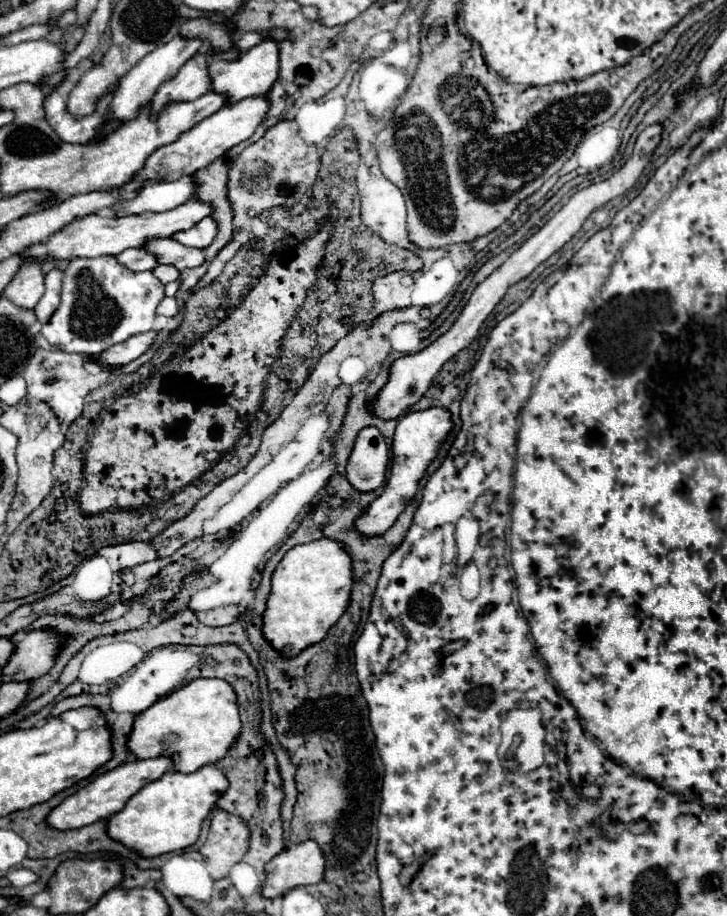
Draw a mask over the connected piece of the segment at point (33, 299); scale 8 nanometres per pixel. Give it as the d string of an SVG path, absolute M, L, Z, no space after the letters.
M37 257L23 259L19 271L13 275L3 295L23 309L33 309L43 295L43 273Z

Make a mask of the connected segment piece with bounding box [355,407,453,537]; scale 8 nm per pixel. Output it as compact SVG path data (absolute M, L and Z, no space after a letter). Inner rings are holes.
M425 409L425 411L413 411L399 419L395 435L393 435L393 461L391 461L391 475L389 483L385 485L385 491L355 519L355 531L361 537L377 537L383 535L397 519L397 515L405 509L405 505L413 499L419 487L419 479L427 471L429 463L435 459L437 449L441 441L445 441L449 429L453 427L451 415L445 409Z

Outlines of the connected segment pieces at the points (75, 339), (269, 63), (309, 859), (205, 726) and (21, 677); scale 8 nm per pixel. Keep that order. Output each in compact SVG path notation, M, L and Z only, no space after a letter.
M97 257L97 259L71 259L65 275L63 275L63 291L61 291L61 303L55 309L55 313L49 317L47 323L43 323L43 337L57 345L61 351L69 353L81 353L81 355L97 355L103 349L121 343L133 335L151 331L153 319L155 319L155 307L165 297L163 283L151 273L135 273L127 267L119 265L113 257Z
M263 41L235 59L219 59L219 61L209 63L211 91L225 95L227 105L235 105L247 97L265 95L271 89L271 85L275 83L277 73L279 73L279 51L277 51L275 41Z
M303 841L291 849L283 849L265 865L265 885L261 897L281 897L299 885L313 885L323 879L325 857L315 841Z
M193 679L191 683L153 703L143 713L135 715L127 749L137 759L169 757L173 761L173 771L193 773L195 769L225 757L227 749L239 735L239 729L239 709L231 685L227 685L223 679Z
M51 627L37 631L19 631L13 635L17 649L3 669L3 683L33 681L43 677L57 661L65 635Z

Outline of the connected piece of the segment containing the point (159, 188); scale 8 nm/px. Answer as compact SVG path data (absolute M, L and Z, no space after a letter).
M181 177L179 181L173 183L159 183L159 181L149 181L143 185L139 195L131 201L121 201L119 205L113 205L113 213L117 217L121 215L139 215L145 211L161 213L175 209L177 205L187 203L193 197L195 185L191 177Z

